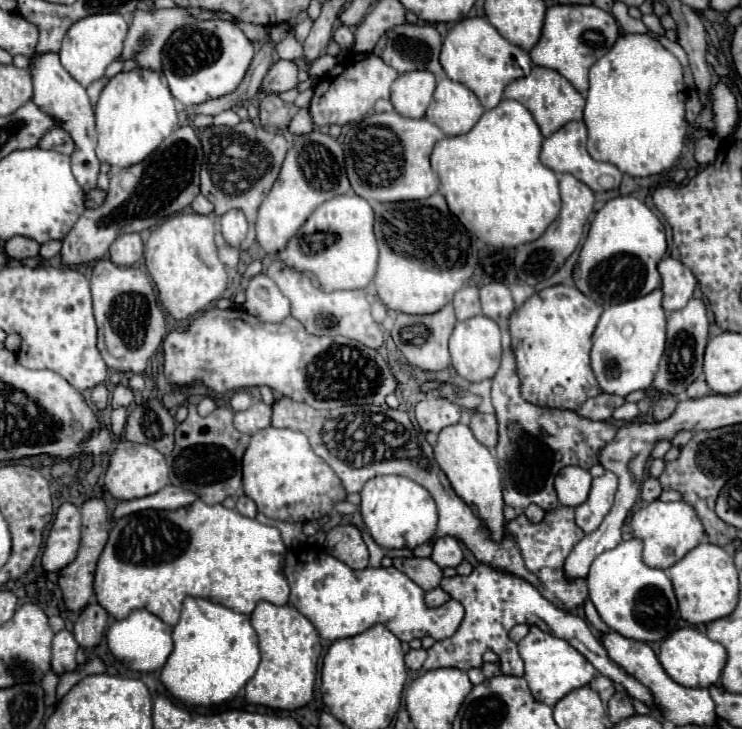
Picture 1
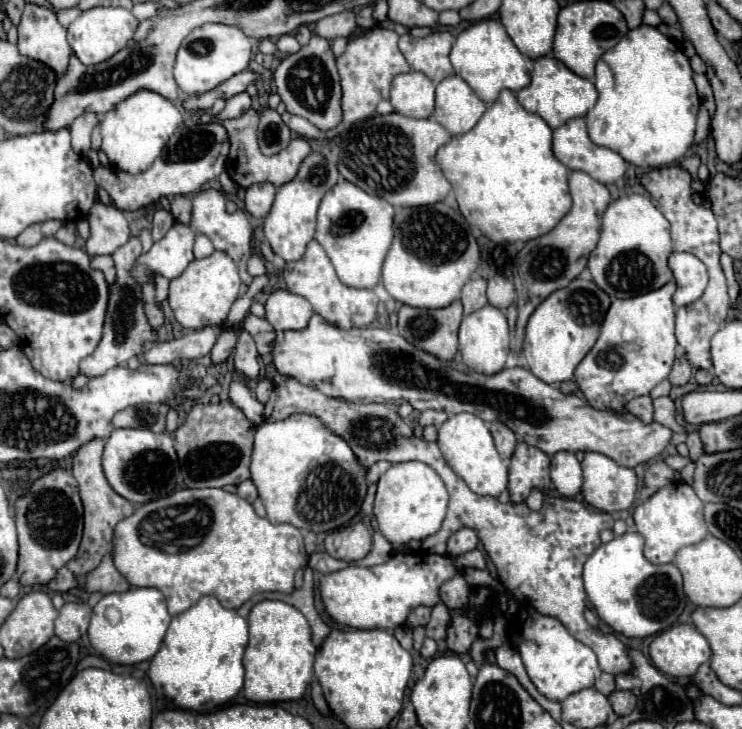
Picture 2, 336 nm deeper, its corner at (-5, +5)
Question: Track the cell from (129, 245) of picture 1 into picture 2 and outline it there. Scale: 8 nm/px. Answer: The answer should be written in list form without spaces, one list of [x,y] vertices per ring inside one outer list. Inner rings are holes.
[[[94,202],[88,212],[88,222],[90,238],[86,240],[86,252],[90,256],[110,256],[132,236],[126,216],[118,208],[106,206],[102,202]]]

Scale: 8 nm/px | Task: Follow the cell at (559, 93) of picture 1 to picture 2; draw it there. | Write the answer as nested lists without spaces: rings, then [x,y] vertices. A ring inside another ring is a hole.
[[[542,56],[534,62],[532,82],[526,88],[522,88],[520,92],[516,92],[516,98],[528,112],[538,114],[540,118],[546,120],[546,124],[552,130],[556,130],[556,128],[560,128],[560,124],[568,122],[570,118],[586,116],[586,112],[596,104],[598,92],[596,92],[594,82],[590,82],[582,76],[576,76],[554,56]]]

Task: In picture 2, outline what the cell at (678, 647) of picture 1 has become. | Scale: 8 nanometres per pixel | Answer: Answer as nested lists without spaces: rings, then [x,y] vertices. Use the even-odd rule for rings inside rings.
[[[678,624],[660,632],[650,644],[654,666],[668,676],[694,676],[700,664],[710,662],[712,650],[708,640],[692,626]]]

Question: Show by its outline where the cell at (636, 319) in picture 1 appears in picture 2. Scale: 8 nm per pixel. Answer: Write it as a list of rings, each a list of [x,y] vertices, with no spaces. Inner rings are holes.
[[[674,280],[658,290],[614,300],[602,324],[602,332],[594,348],[578,364],[574,380],[586,396],[588,404],[596,410],[624,410],[624,404],[636,396],[650,394],[650,390],[668,378],[674,356]]]

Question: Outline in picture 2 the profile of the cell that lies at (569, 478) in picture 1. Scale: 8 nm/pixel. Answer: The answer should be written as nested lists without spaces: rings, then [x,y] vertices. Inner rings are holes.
[[[558,452],[552,456],[550,476],[556,490],[566,498],[572,498],[582,490],[582,468],[572,452]]]

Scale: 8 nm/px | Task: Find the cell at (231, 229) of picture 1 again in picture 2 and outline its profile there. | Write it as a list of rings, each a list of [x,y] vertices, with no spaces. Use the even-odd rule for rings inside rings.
[[[254,184],[252,188],[246,190],[246,198],[244,198],[244,206],[246,212],[254,218],[264,218],[272,206],[276,188],[272,184]]]

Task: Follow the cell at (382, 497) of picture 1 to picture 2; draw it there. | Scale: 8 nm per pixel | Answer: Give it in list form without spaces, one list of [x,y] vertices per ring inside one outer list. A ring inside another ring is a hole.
[[[402,462],[402,464],[392,464],[380,476],[373,515],[382,536],[394,548],[398,548],[412,540],[424,540],[436,534],[442,526],[446,506],[448,506],[448,492],[440,476],[424,462]]]

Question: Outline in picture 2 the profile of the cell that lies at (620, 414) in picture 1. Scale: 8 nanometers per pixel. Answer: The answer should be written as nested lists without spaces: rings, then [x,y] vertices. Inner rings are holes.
[[[656,398],[654,400],[654,420],[664,424],[664,426],[670,426],[674,420],[674,402],[670,398]]]

